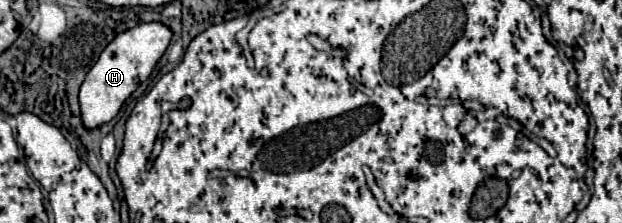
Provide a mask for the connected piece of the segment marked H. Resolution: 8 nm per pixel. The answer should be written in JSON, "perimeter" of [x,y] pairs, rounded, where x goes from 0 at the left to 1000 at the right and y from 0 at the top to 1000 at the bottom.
{"perimeter":[[[225,103],[186,157],[186,175],[161,238],[161,265],[141,318],[129,390],[129,507],[138,578],[148,587],[180,543],[190,516],[199,453],[219,408],[219,390],[228,363],[241,345],[254,265],[264,247],[273,175],[277,175],[277,139],[260,103]]]}

